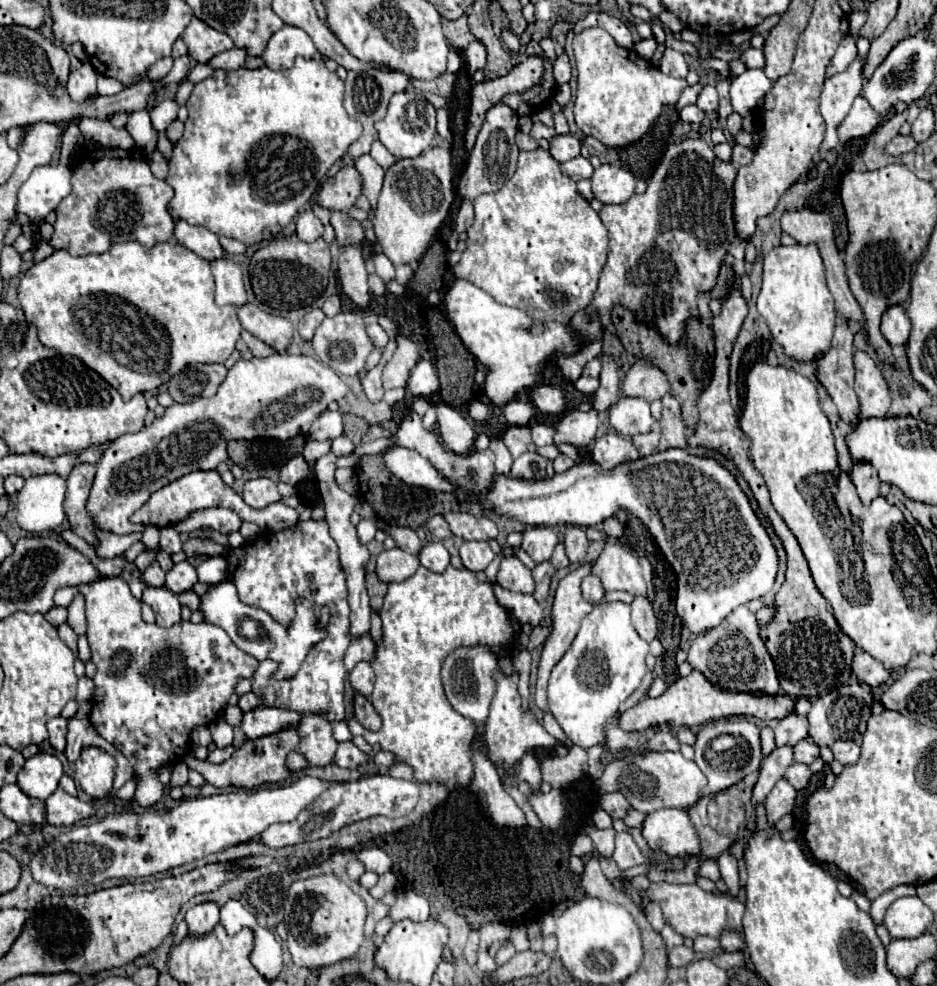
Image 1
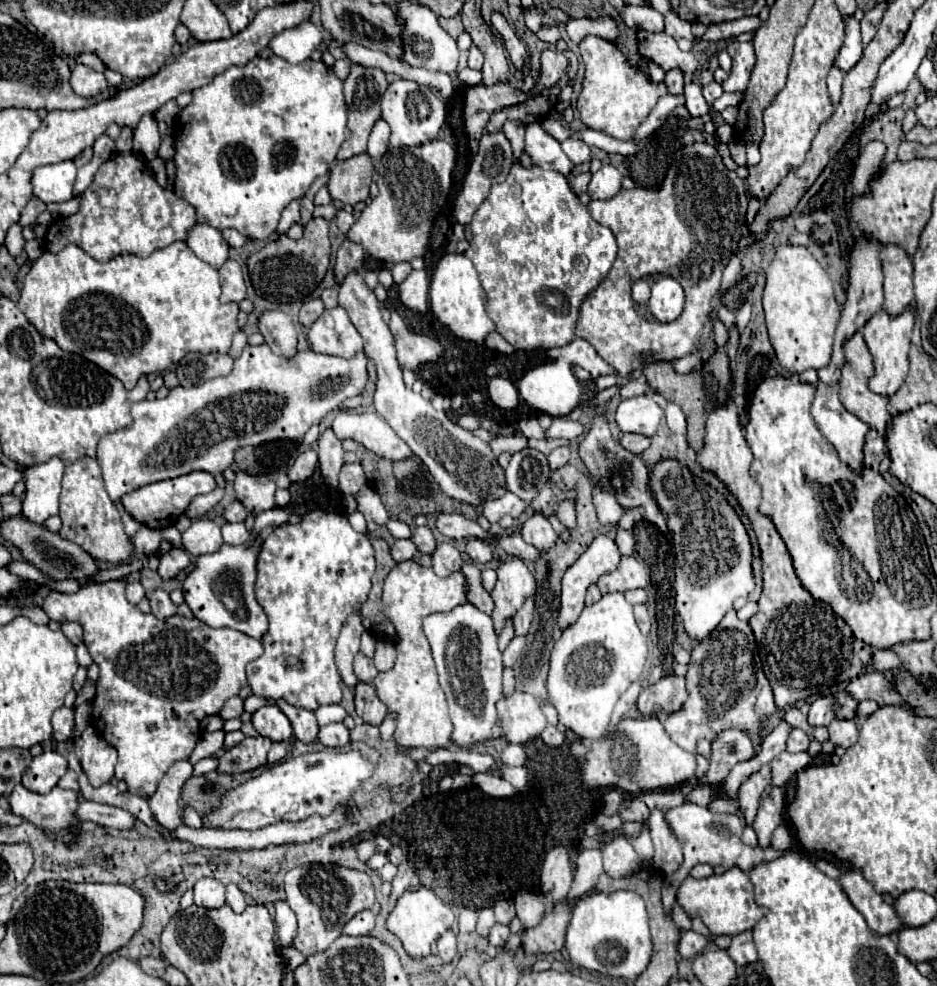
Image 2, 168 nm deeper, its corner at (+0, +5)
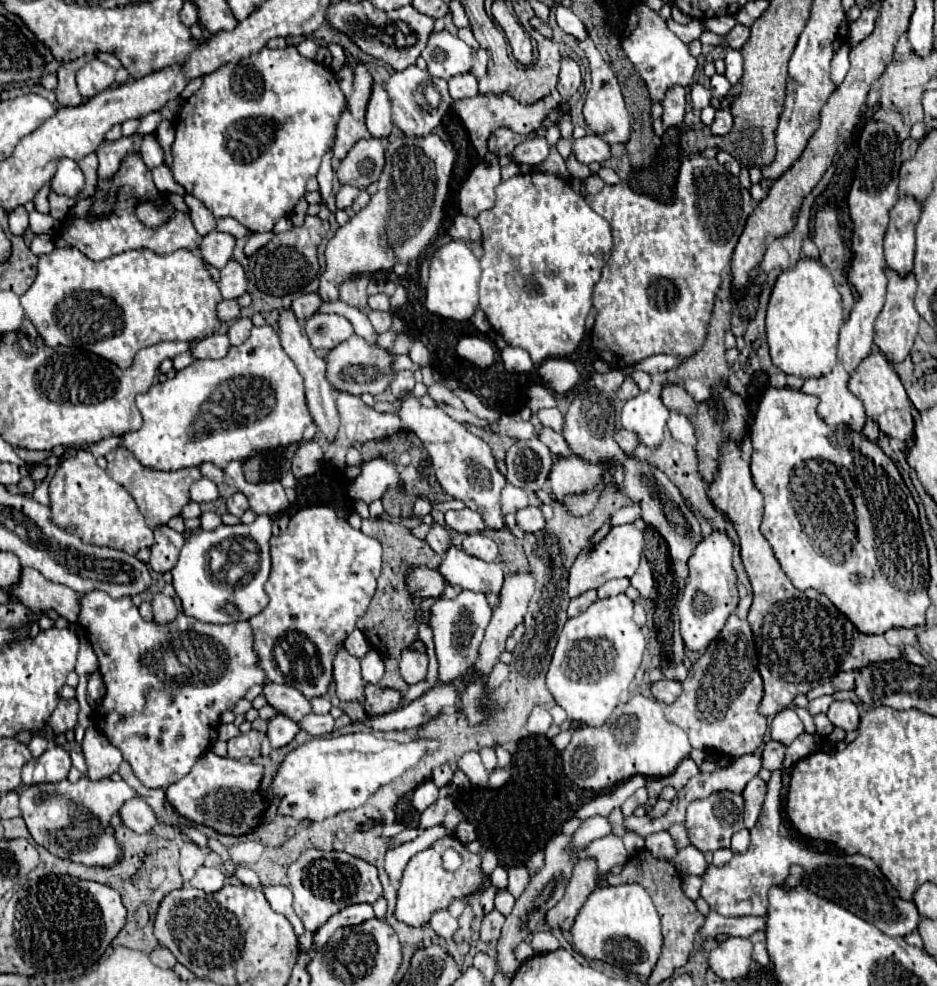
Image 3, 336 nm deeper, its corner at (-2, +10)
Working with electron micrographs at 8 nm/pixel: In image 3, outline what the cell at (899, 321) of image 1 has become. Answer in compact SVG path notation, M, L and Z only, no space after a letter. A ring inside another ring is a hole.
M901 196L889 212L889 228L885 234L887 266L899 274L913 268L915 256L915 226L921 216L921 204L913 196Z

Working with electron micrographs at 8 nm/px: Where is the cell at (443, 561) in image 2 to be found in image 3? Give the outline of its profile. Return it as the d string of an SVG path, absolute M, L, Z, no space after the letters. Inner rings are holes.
M451 546L443 556L439 572L449 584L481 594L499 594L505 578L505 572L501 576L499 562L483 562L479 558L471 558L455 546Z

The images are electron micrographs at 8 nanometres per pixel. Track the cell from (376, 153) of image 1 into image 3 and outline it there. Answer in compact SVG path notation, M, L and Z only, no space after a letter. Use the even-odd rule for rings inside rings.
M373 84L371 98L367 102L367 114L365 114L367 130L375 138L387 138L391 134L393 122L391 122L391 102L381 84Z

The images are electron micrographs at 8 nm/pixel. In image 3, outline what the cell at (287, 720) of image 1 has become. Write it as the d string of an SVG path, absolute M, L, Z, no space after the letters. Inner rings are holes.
M279 714L277 718L269 720L267 738L271 740L271 748L281 748L281 746L287 746L297 732L299 732L299 726L291 718Z

